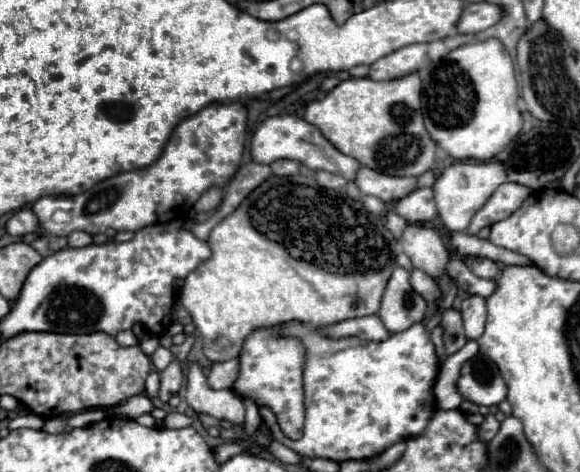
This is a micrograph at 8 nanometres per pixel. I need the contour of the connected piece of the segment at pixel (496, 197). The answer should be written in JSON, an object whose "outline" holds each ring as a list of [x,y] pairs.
{"outline":[[[514,182],[500,184],[496,188],[496,192],[490,196],[490,200],[486,202],[486,206],[472,218],[466,232],[478,234],[480,228],[492,226],[494,222],[508,218],[512,212],[516,212],[522,206],[522,202],[528,198],[530,192],[532,190],[528,190],[526,186],[520,186],[520,184],[514,184]]]}

